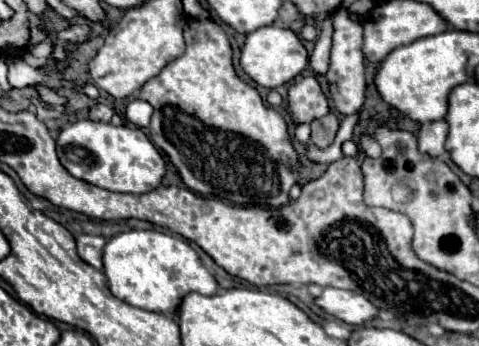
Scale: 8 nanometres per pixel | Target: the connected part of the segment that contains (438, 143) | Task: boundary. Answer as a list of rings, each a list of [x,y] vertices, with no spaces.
[[[444,120],[422,124],[418,132],[418,150],[424,154],[430,154],[432,158],[444,156],[446,154],[444,150],[446,134],[448,134],[448,124]]]

